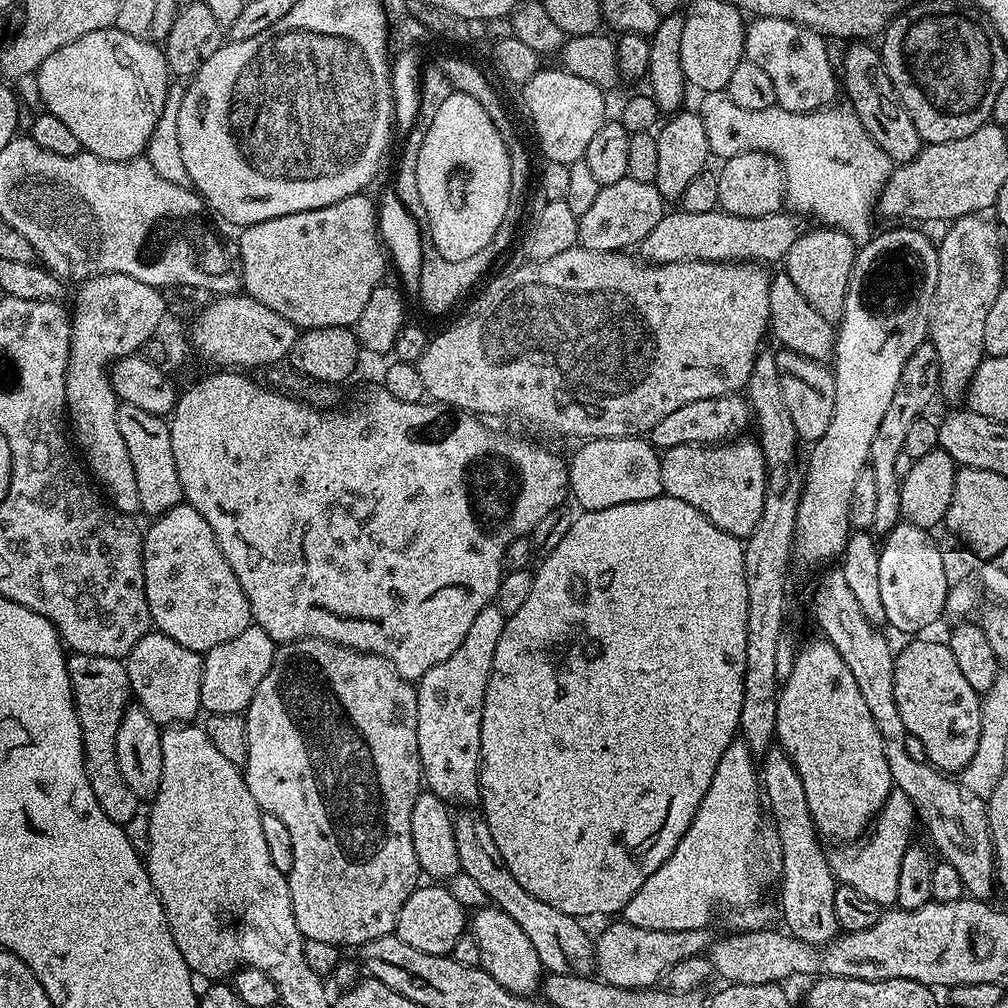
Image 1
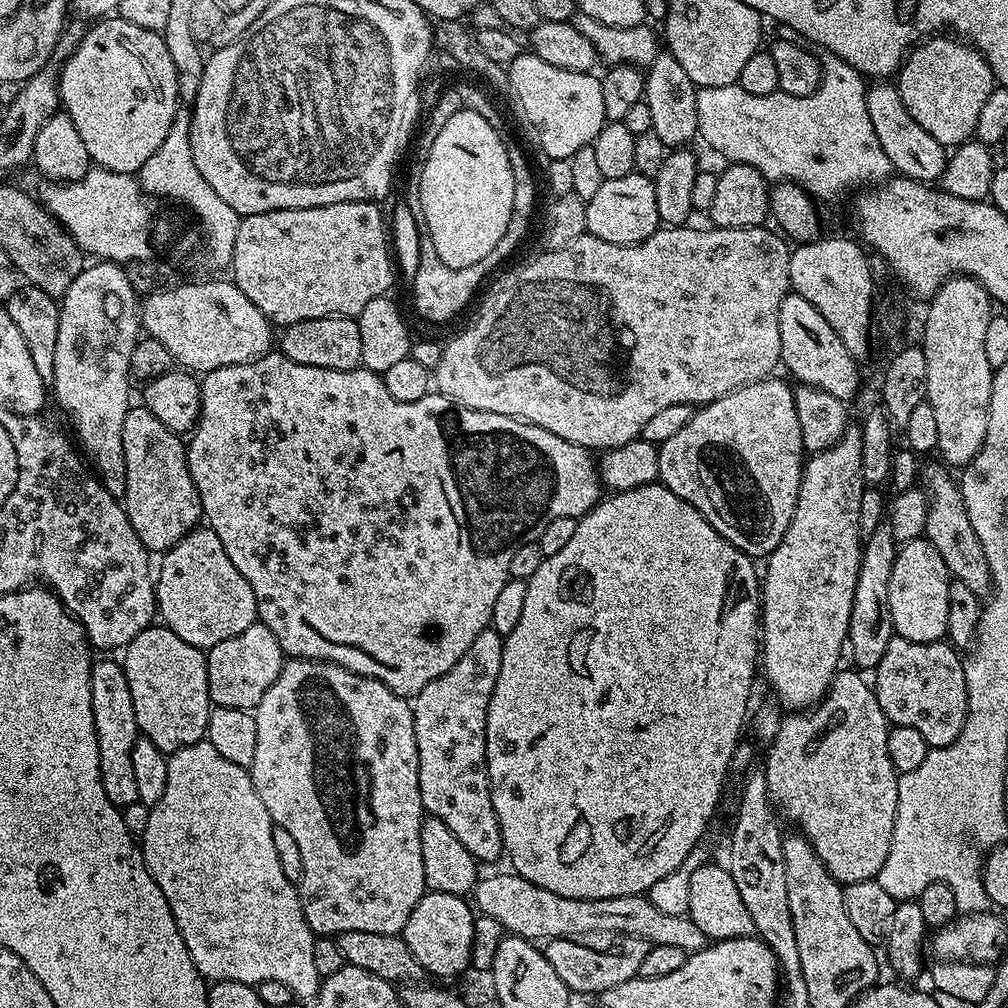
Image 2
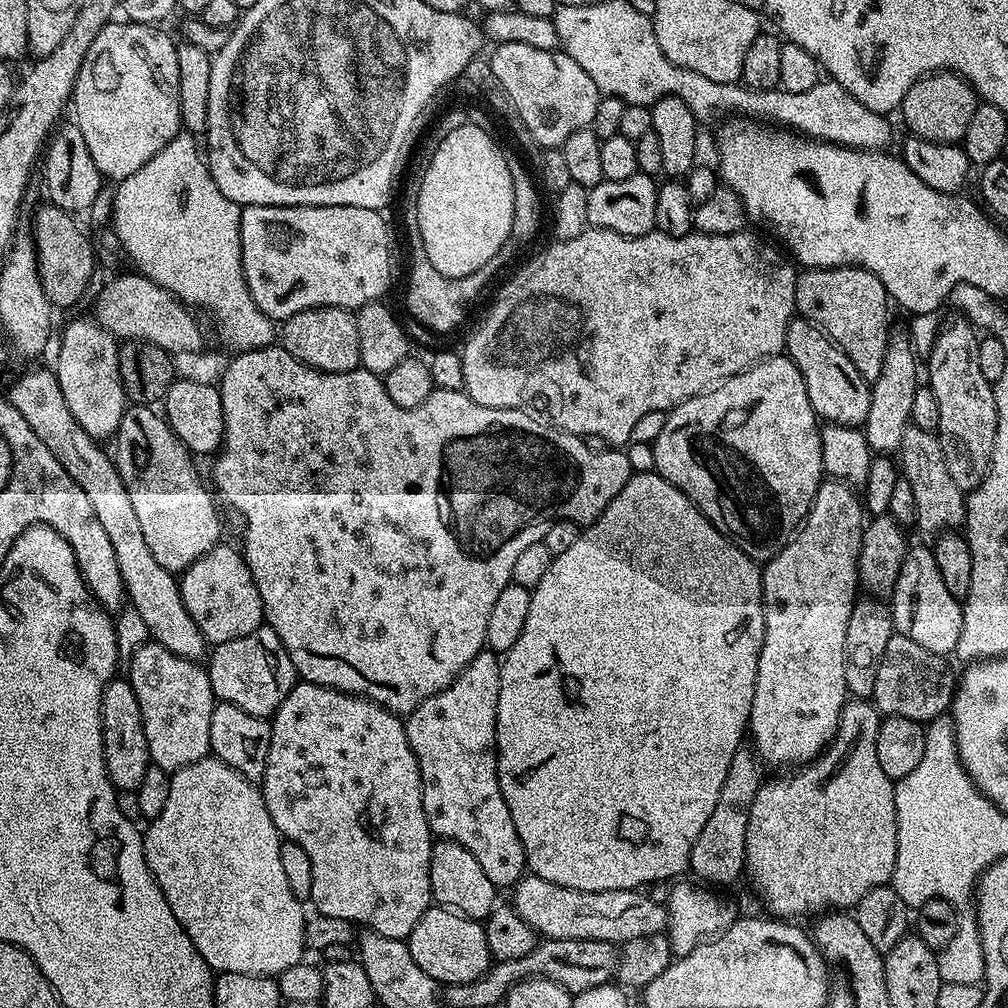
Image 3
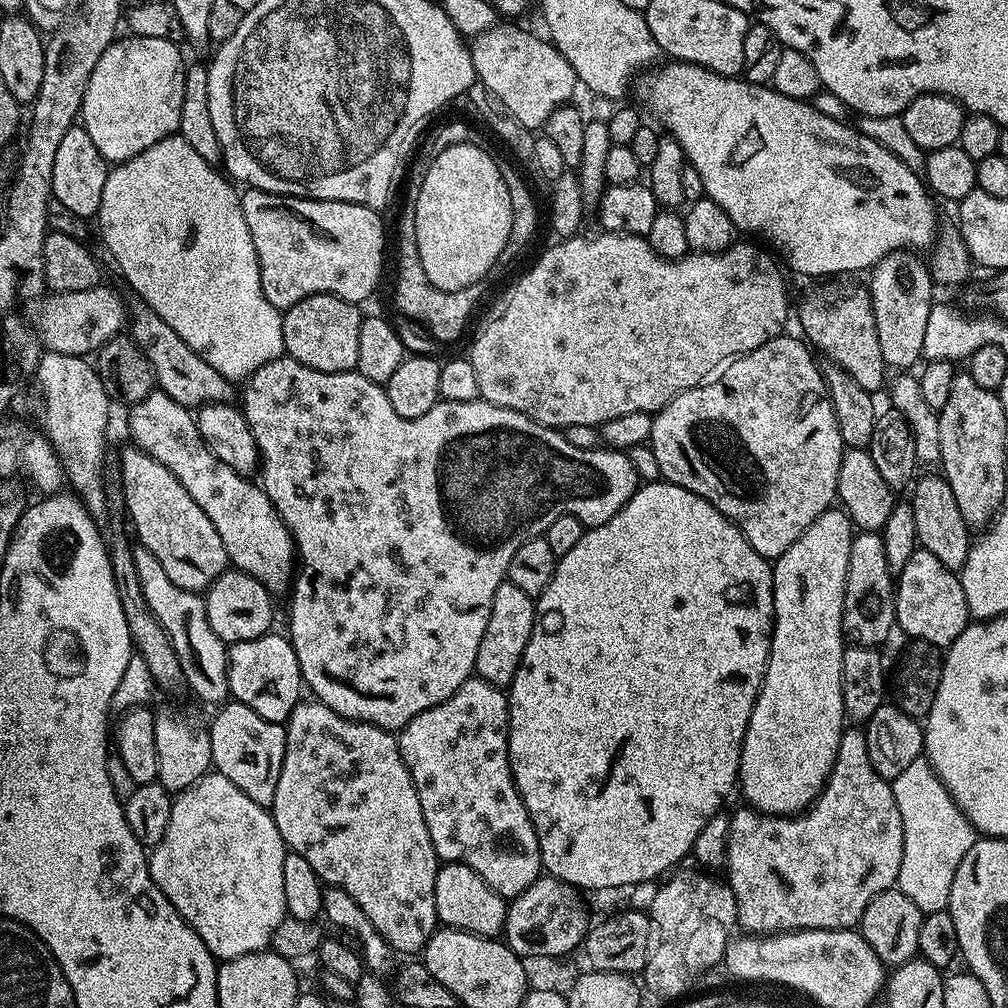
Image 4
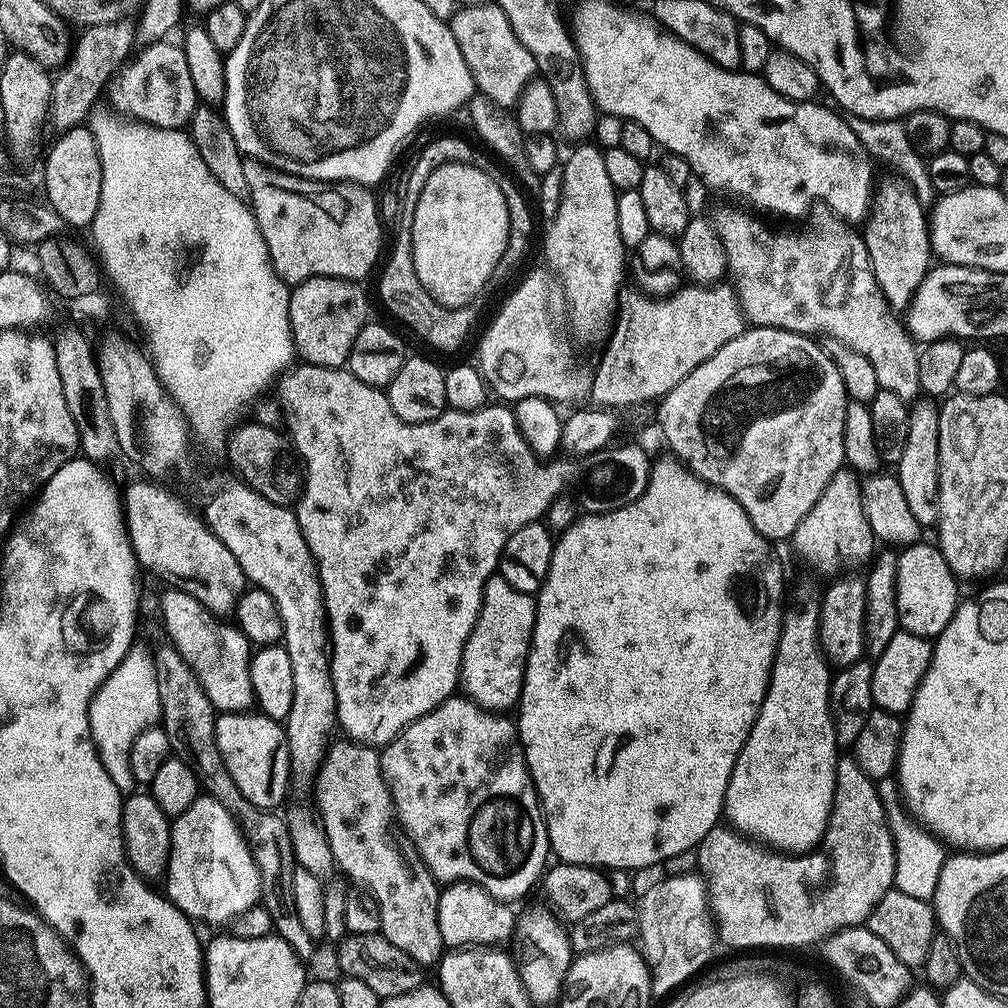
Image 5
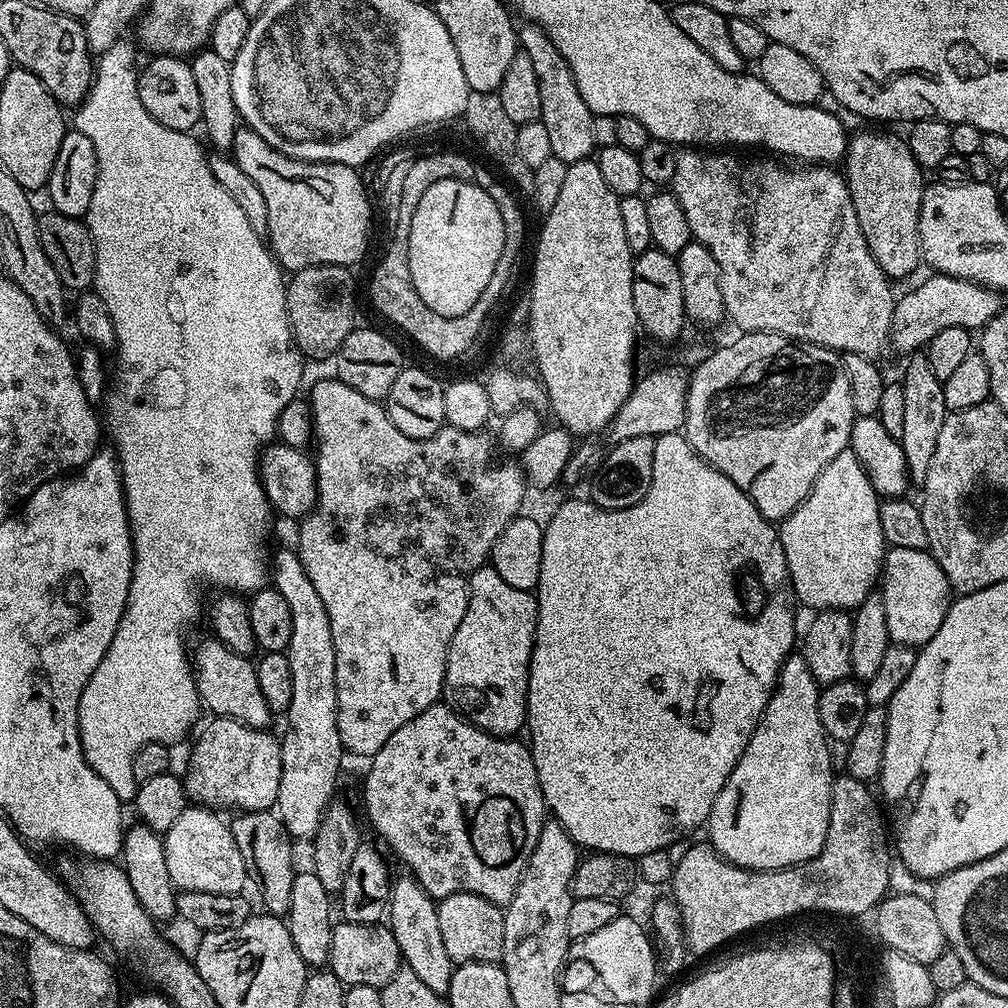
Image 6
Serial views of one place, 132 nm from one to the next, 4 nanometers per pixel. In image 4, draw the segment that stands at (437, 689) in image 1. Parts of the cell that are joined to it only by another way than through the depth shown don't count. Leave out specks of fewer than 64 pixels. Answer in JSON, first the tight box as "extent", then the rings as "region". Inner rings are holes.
{"extent":[399,678,541,898],"region":[[[469,678],[458,686],[458,690],[446,702],[434,706],[430,710],[422,710],[405,728],[399,729],[400,753],[412,775],[414,786],[418,790],[418,798],[422,802],[422,818],[426,818],[426,830],[430,830],[430,842],[434,846],[437,857],[444,862],[455,862],[470,866],[491,886],[499,896],[511,898],[522,894],[541,875],[540,851],[534,826],[530,822],[530,814],[522,802],[512,777],[512,767],[508,761],[508,698],[505,689],[496,688],[490,682],[479,678]]]}

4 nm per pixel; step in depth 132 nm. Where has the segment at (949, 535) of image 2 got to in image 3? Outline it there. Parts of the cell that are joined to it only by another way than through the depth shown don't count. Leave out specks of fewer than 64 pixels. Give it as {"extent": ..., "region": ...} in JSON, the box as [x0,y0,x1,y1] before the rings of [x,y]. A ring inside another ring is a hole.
{"extent":[898,426,966,534],"region":[[[910,426],[902,434],[898,460],[902,465],[902,479],[910,482],[914,490],[915,527],[931,534],[959,529],[966,520],[966,492],[958,486],[958,482],[954,482],[954,478],[950,478],[950,470],[946,470],[939,435]]]}

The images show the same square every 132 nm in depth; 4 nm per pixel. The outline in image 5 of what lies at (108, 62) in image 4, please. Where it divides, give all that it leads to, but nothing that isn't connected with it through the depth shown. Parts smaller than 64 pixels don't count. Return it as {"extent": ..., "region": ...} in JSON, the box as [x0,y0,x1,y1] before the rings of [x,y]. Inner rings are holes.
{"extent":[106,43,198,129],"region":[[[168,43],[143,45],[108,84],[106,96],[112,99],[117,113],[139,120],[141,124],[183,129],[192,119],[198,97],[190,78],[190,70],[186,67],[183,47],[179,43]]]}

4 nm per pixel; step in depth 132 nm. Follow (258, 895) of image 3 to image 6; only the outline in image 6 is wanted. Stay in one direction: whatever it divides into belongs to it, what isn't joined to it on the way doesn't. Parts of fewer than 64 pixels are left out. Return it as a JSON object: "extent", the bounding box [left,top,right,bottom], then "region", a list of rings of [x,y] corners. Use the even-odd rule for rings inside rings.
{"extent":[163,806,250,894],"region":[[[189,806],[174,826],[163,833],[164,849],[166,850],[166,870],[170,870],[172,885],[181,892],[205,892],[206,894],[240,894],[245,891],[244,879],[249,879],[250,873],[244,864],[242,854],[234,842],[234,834],[227,823],[219,820],[217,813],[207,806]]]}

